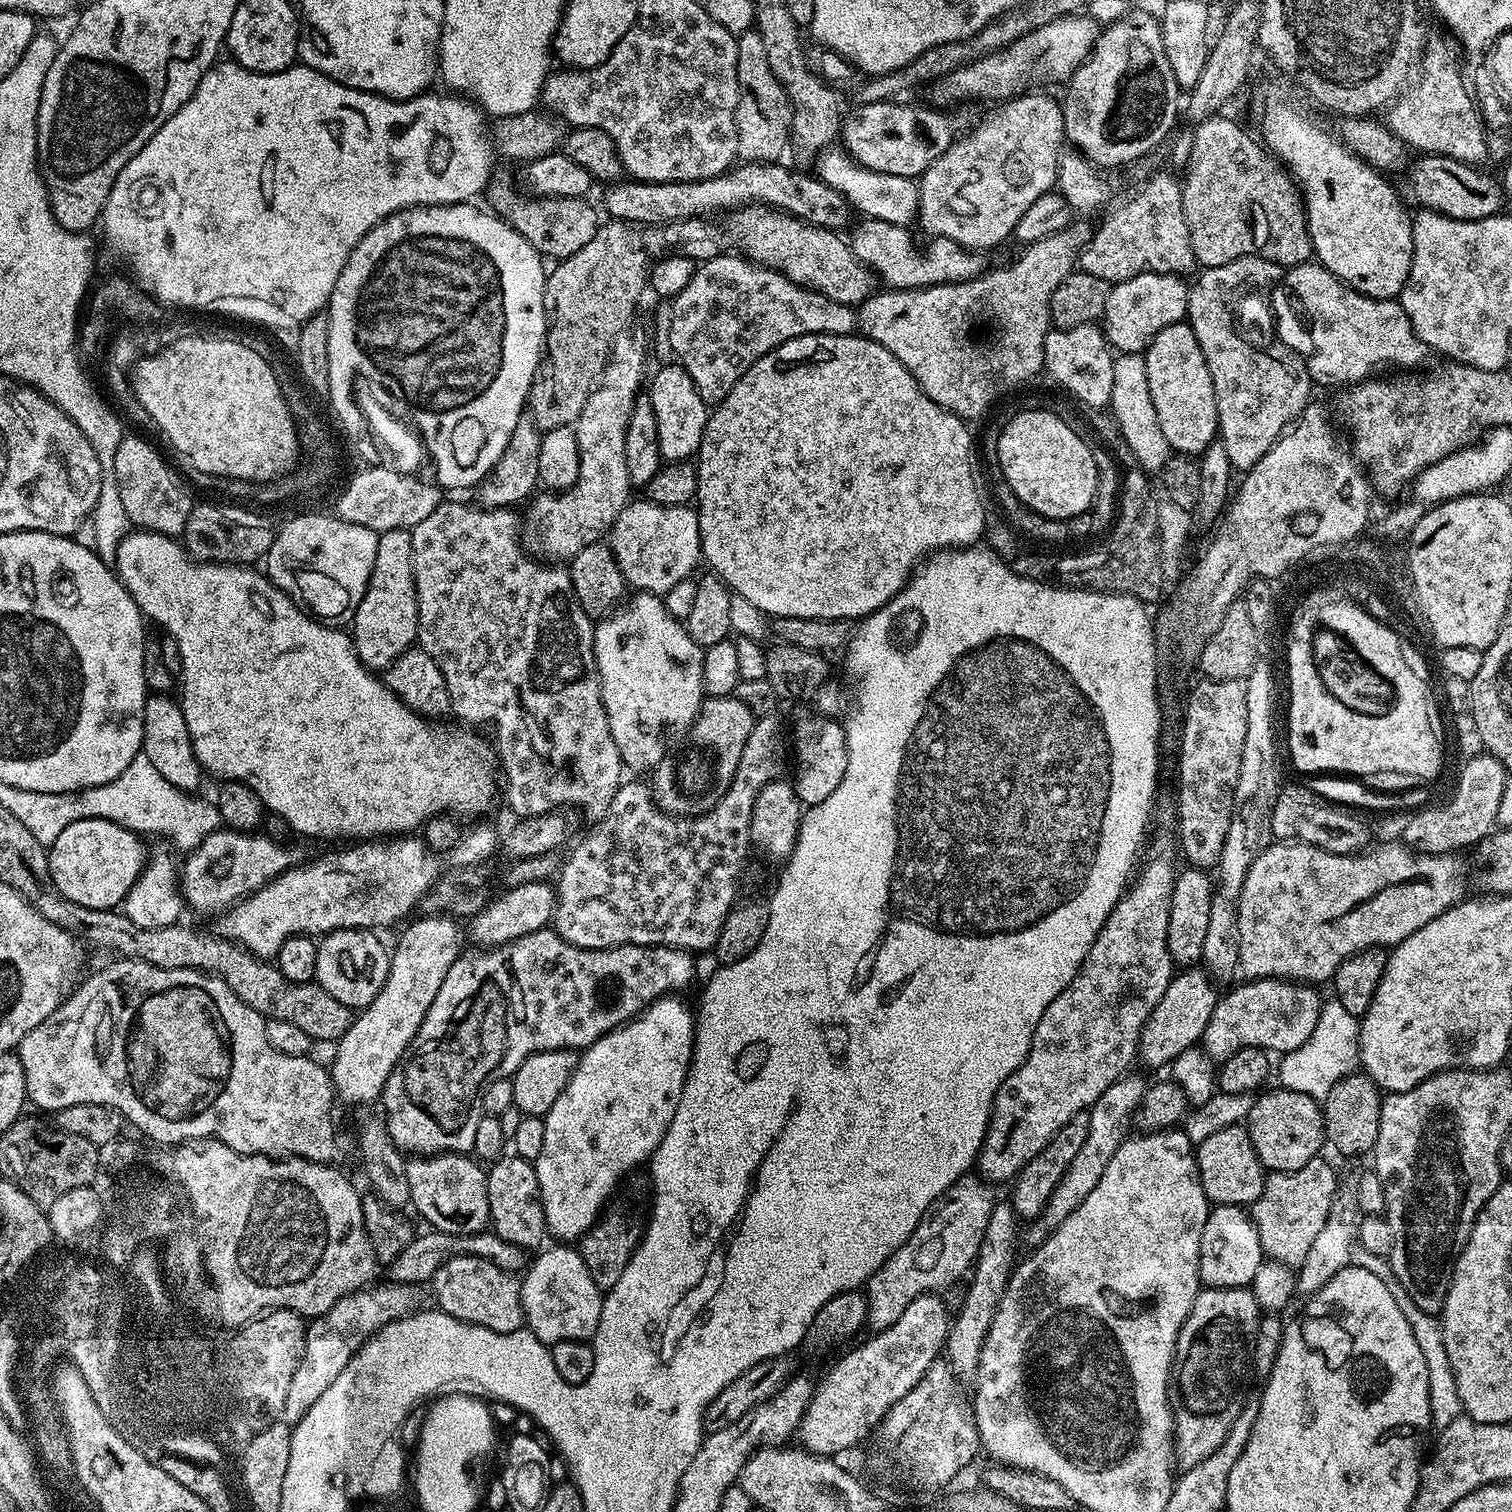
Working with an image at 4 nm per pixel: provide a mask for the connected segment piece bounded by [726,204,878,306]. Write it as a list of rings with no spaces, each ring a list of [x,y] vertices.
[[[750,204],[735,209],[726,223],[727,231],[736,239],[741,253],[762,268],[780,272],[790,282],[820,292],[834,302],[859,306],[865,296],[872,295],[878,281],[868,265],[854,254],[851,243],[831,228],[808,224],[798,216],[770,208],[766,204]]]

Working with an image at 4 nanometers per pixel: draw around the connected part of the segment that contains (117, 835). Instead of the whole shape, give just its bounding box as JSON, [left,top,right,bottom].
[48,820,146,908]

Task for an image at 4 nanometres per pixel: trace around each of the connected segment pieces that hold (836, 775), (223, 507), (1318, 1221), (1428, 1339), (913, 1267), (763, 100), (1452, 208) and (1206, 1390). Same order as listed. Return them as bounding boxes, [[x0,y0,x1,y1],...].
[[794,711,848,806],[182,504,274,566],[1250,1158,1336,1266],[1350,1247,1461,1430],[866,1178,994,1330],[736,30,792,164],[1402,155,1506,220],[1168,1287,1262,1470]]

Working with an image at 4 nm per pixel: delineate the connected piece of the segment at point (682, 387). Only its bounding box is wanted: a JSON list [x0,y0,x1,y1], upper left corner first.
[650,362,710,462]

